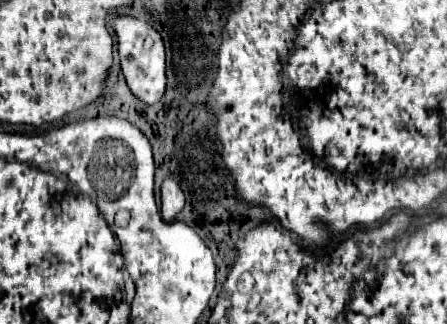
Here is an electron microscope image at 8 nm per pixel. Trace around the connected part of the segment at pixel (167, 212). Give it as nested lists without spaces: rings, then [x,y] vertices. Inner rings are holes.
[[[173,178],[163,180],[161,184],[161,214],[163,220],[173,220],[175,214],[183,208],[185,204],[185,196],[183,190],[177,186],[177,182]]]

